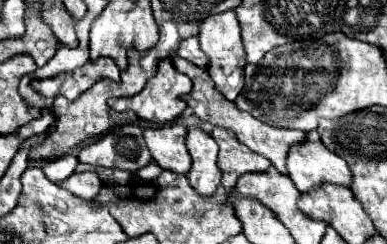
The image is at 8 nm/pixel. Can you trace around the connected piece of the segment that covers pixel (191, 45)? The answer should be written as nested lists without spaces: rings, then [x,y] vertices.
[[[187,37],[187,39],[183,39],[177,55],[183,57],[183,59],[187,59],[187,61],[191,61],[191,63],[195,63],[195,65],[199,65],[201,69],[207,67],[207,55],[199,49],[197,37]]]

